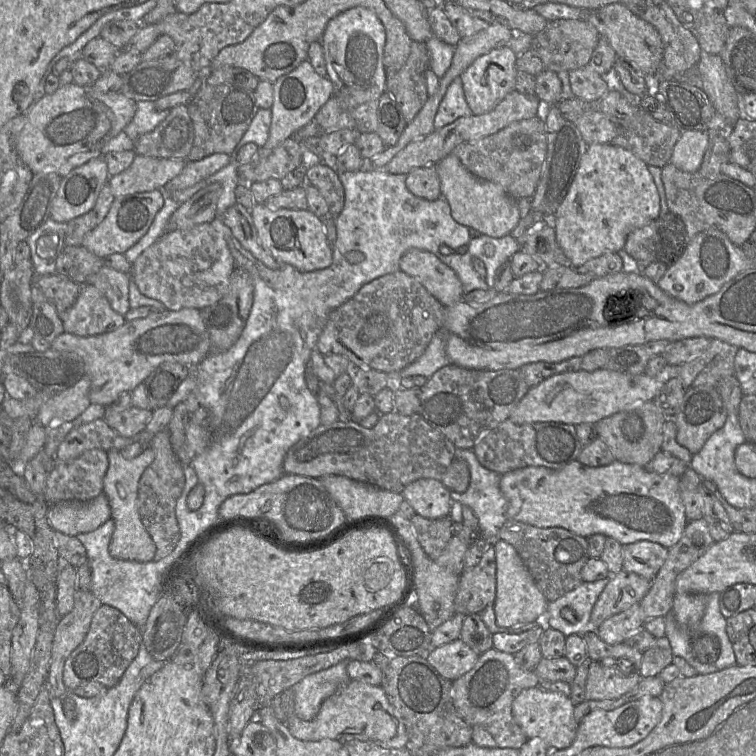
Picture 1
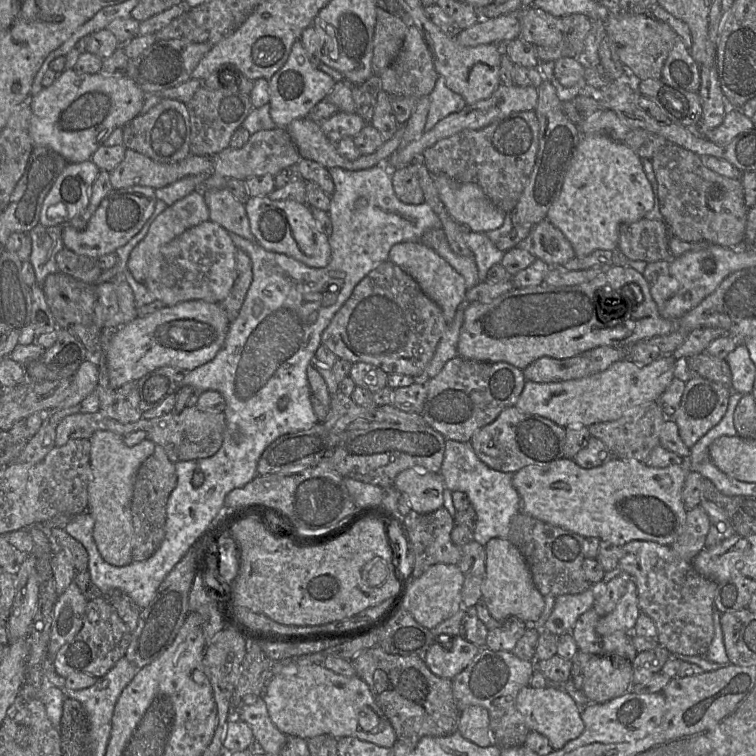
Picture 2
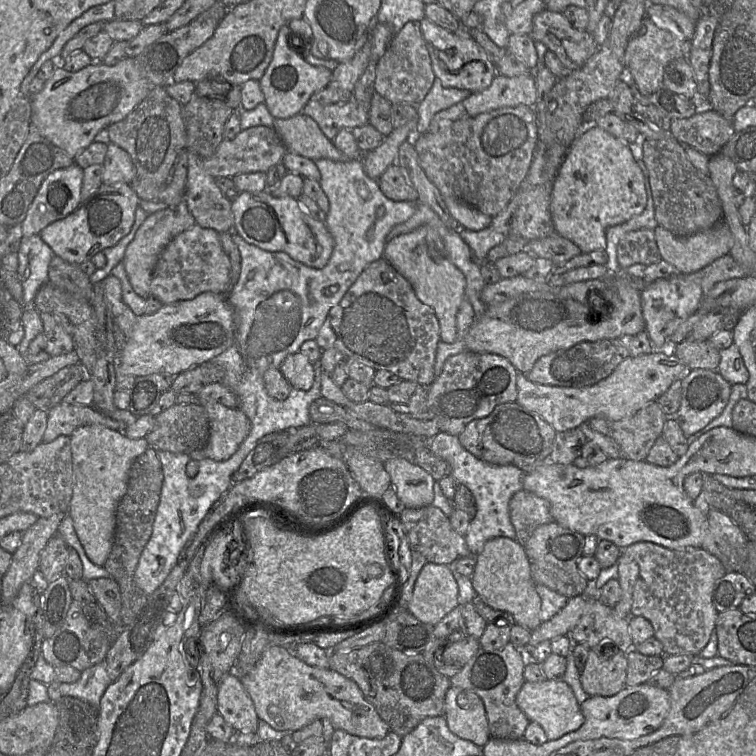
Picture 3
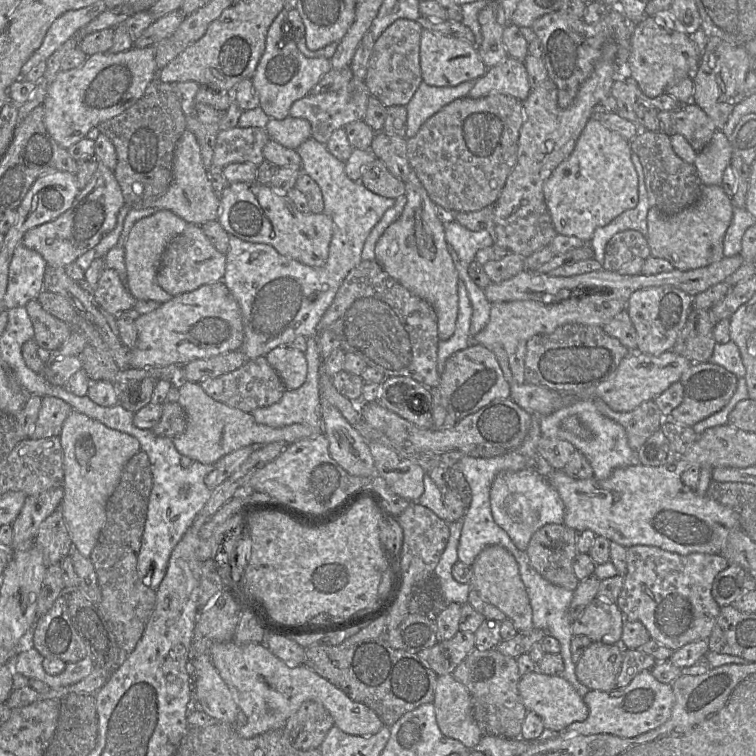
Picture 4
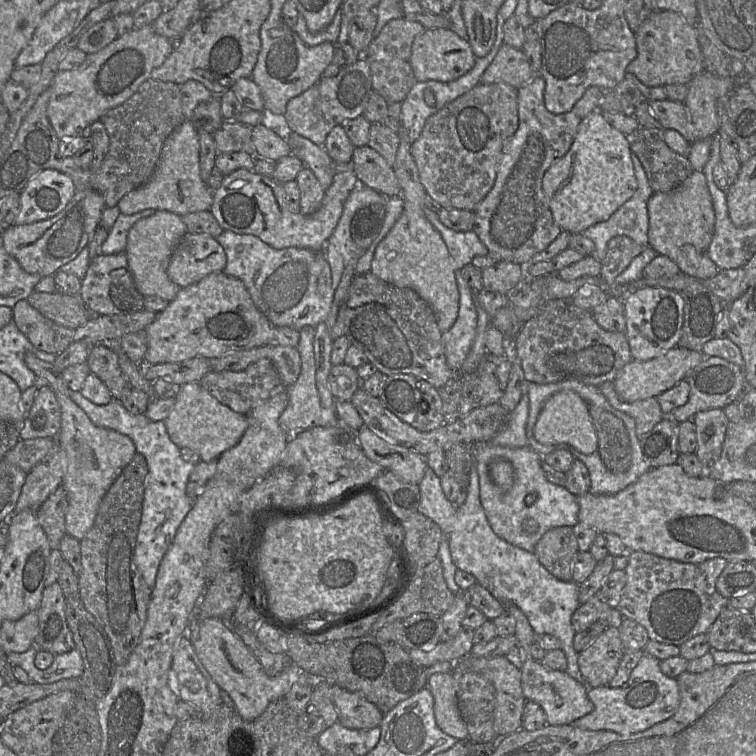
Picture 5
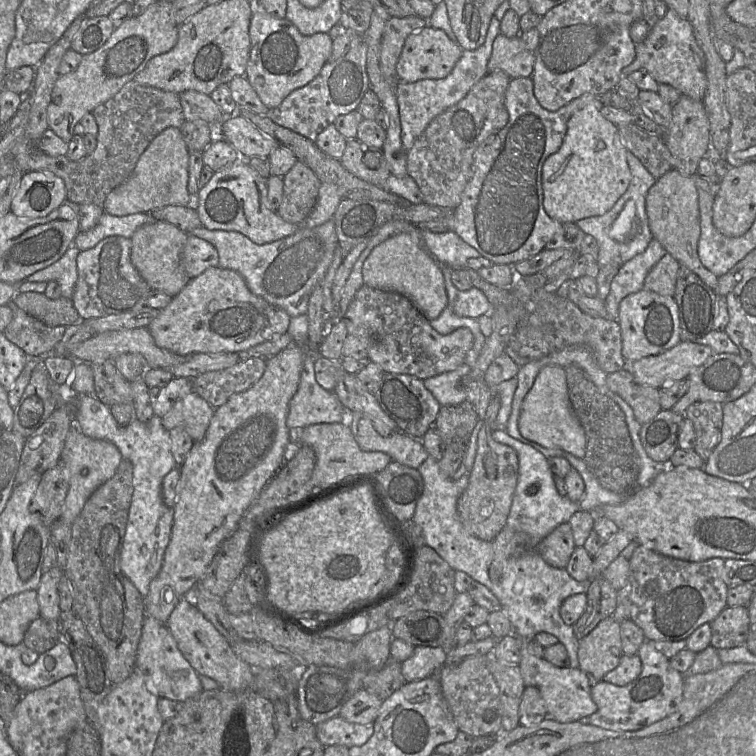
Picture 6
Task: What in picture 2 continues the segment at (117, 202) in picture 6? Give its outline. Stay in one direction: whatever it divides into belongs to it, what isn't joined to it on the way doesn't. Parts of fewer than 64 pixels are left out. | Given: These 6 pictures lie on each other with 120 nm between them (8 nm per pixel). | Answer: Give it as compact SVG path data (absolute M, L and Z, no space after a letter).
M225 187L203 192L209 208L209 220L247 240L254 241L245 206Z

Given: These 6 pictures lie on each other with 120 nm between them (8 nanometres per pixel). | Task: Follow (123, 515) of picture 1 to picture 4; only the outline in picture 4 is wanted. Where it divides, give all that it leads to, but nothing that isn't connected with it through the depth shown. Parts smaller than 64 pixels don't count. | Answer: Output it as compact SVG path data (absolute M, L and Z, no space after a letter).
M76 410L66 418L60 441L64 466L61 510L72 544L89 558L106 521L107 501L118 486L124 467L141 451L141 446L135 437L111 429Z

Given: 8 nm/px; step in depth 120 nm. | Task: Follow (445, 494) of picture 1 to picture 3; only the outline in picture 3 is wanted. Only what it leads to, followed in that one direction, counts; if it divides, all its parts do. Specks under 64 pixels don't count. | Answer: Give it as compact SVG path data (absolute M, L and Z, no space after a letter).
M403 458L384 462L391 485L406 508L429 506L434 500L435 479L420 466Z

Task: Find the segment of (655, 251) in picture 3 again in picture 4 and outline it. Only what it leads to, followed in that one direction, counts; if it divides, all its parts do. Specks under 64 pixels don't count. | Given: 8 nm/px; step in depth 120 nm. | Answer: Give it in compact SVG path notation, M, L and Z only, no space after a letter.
M636 230L616 233L607 243L603 269L618 272L635 259L647 260L651 256L647 237Z

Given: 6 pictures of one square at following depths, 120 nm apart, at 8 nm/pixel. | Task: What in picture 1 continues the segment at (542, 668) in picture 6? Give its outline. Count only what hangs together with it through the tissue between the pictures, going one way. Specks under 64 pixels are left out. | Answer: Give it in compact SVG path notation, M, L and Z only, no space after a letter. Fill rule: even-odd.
M497 539L493 543L496 556L496 597L493 603L496 623L503 628L515 628L530 622L541 622L549 603L536 585L528 568L516 549L509 543ZM540 687L522 690L512 703L512 715L528 739L539 738L551 750L562 750L572 745L578 724L574 718L575 705L570 697L546 691Z

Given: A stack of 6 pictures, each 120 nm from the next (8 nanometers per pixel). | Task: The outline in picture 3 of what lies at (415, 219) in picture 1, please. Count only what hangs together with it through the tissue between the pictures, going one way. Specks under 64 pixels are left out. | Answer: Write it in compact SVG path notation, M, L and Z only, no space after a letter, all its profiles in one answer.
M361 158L349 159L344 162L338 162L338 161L333 161L329 159L318 159L318 160L315 160L314 162L317 168L319 169L319 172L321 175L319 179L319 184L329 201L329 210L326 213L325 225L334 240L334 247L333 247L333 251L332 251L329 261L330 261L330 265L332 265L335 262L335 266L333 266L333 272L335 273L335 278L333 279L333 282L334 282L333 286L329 287L327 291L331 291L332 293L338 294L338 301L336 301L336 303L332 306L334 307L340 302L344 294L347 292L350 286L354 283L354 281L357 279L360 273L373 261L383 258L383 250L386 244L386 237L388 233L391 231L391 229L394 226L401 224L403 222L406 222L415 213L416 202L393 201L393 200L388 199L380 190L377 180L374 180L368 177L367 174L365 173Z

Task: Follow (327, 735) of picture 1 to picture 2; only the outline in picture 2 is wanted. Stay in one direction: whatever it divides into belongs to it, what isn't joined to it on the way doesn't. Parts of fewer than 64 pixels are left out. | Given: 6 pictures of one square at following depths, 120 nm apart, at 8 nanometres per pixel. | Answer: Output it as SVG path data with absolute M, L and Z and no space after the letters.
M292 660L267 682L262 698L271 720L287 736L305 740L324 734L337 740L356 737L386 748L397 741L393 726L376 704L369 686L357 675L343 676L324 665Z

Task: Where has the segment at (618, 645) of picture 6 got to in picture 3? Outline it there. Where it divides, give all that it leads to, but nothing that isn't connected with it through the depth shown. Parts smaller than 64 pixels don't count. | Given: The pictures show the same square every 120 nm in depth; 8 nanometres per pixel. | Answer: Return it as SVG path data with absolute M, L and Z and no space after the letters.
M616 645L600 647L598 651L590 649L584 669L580 672L583 690L590 696L613 696L626 687L626 653Z

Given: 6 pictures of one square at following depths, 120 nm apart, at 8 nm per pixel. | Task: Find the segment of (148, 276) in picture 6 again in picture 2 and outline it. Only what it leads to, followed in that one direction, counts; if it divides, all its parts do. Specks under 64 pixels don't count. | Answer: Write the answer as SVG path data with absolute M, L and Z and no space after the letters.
M193 191L173 205L168 206L156 217L150 225L147 235L131 251L127 262L128 271L137 282L144 284L150 262L157 255L159 250L184 231L208 220L209 208L205 203L203 192Z

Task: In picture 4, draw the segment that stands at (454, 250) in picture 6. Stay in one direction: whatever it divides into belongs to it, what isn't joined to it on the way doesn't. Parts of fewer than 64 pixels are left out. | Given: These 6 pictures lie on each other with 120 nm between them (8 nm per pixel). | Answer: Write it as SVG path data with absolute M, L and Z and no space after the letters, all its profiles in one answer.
M457 221L443 222L448 246L457 253L460 261L468 266L475 261L476 253L494 245L487 230L471 231Z

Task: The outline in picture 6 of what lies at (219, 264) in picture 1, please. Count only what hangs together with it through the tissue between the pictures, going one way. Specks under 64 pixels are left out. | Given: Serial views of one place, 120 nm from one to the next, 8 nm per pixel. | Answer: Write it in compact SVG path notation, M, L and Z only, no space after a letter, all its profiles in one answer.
M188 235L181 252L180 263L186 275L194 279L208 268L218 266L219 255L211 243L194 235Z

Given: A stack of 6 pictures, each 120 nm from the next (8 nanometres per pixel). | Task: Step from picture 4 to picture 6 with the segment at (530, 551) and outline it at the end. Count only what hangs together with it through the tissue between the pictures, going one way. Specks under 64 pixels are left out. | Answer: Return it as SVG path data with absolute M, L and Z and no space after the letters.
M562 523L538 544L536 551L552 567L565 568L576 548L573 532L568 523Z

